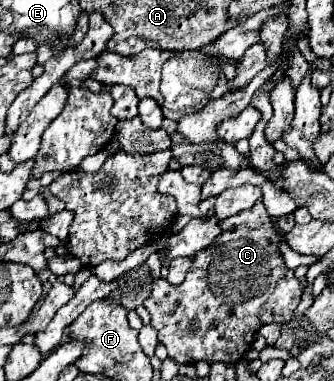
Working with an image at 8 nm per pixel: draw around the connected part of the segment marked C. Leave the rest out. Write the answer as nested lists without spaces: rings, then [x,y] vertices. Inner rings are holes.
[[[256,202],[250,210],[220,220],[220,226],[222,234],[212,242],[214,254],[208,250],[198,252],[190,274],[178,286],[172,286],[164,278],[154,280],[152,296],[144,304],[152,316],[152,328],[158,332],[158,340],[168,348],[168,356],[176,364],[194,364],[200,360],[208,364],[238,364],[240,360],[244,360],[244,354],[250,350],[254,336],[262,324],[284,324],[292,318],[294,310],[300,304],[302,292],[308,286],[306,280],[298,280],[294,272],[286,268],[284,258],[278,250],[280,236],[276,234],[276,224],[268,216],[262,202]]]

